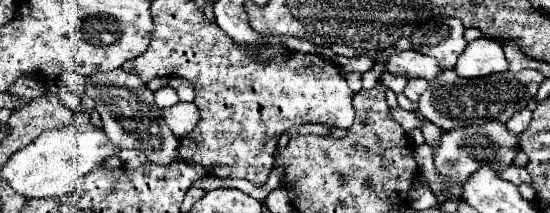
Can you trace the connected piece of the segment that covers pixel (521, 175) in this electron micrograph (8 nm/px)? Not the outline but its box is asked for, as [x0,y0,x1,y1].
[498,165,532,185]

